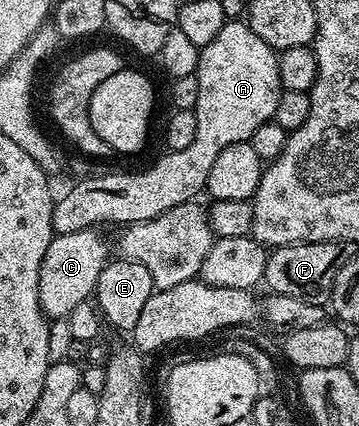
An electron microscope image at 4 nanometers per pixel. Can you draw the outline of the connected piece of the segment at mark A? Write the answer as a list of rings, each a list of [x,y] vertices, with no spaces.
[[[242,20],[228,21],[226,25],[221,27],[221,31],[217,33],[213,43],[202,46],[199,50],[199,67],[195,70],[195,78],[197,79],[197,87],[201,87],[201,95],[197,95],[197,107],[194,109],[197,115],[197,136],[193,139],[193,143],[189,143],[189,147],[185,147],[185,151],[180,153],[164,152],[164,157],[159,157],[152,163],[148,169],[143,169],[140,173],[107,173],[104,177],[87,177],[84,181],[79,181],[63,198],[58,198],[53,207],[53,230],[55,233],[72,233],[73,231],[85,231],[96,227],[103,227],[103,224],[119,225],[118,227],[126,227],[135,225],[138,221],[148,221],[157,215],[161,215],[165,211],[169,211],[178,205],[185,205],[196,200],[198,193],[202,194],[207,187],[209,179],[209,171],[213,167],[214,160],[217,155],[221,155],[221,151],[225,151],[225,147],[229,147],[233,143],[241,143],[242,141],[250,141],[253,131],[257,131],[257,127],[261,127],[266,121],[274,118],[277,111],[277,103],[279,102],[279,94],[281,86],[279,84],[279,59],[276,50],[269,47],[269,43],[265,43],[265,39],[257,39],[257,35]]]

